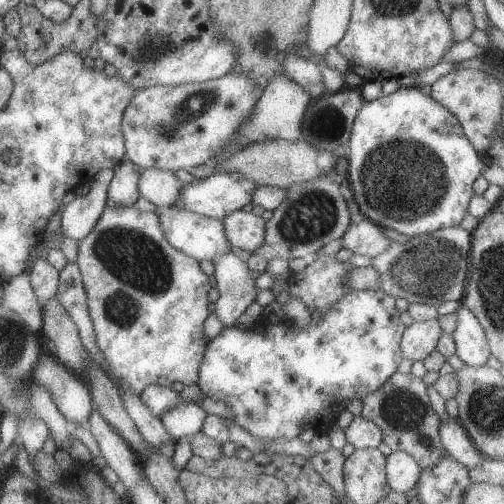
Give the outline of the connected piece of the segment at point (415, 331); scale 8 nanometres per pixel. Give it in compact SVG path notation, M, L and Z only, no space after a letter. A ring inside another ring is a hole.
M437 320L417 323L412 322L404 329L400 339L400 350L402 359L423 361L432 351L434 351L438 337L443 333Z

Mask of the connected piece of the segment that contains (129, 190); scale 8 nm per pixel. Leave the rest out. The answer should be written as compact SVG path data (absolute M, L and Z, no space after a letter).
M123 158L113 169L113 178L107 186L106 204L111 207L127 207L135 204L139 198L138 176L133 164Z

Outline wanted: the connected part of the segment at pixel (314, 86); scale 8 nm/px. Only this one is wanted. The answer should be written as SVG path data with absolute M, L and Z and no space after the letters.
M288 53L282 59L280 66L283 74L292 82L299 84L313 100L328 94L321 83L318 66L313 59L305 60L293 53Z

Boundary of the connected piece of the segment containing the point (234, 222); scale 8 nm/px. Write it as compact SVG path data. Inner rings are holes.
M237 210L222 219L223 231L231 247L250 254L255 253L264 242L265 222L261 217Z

